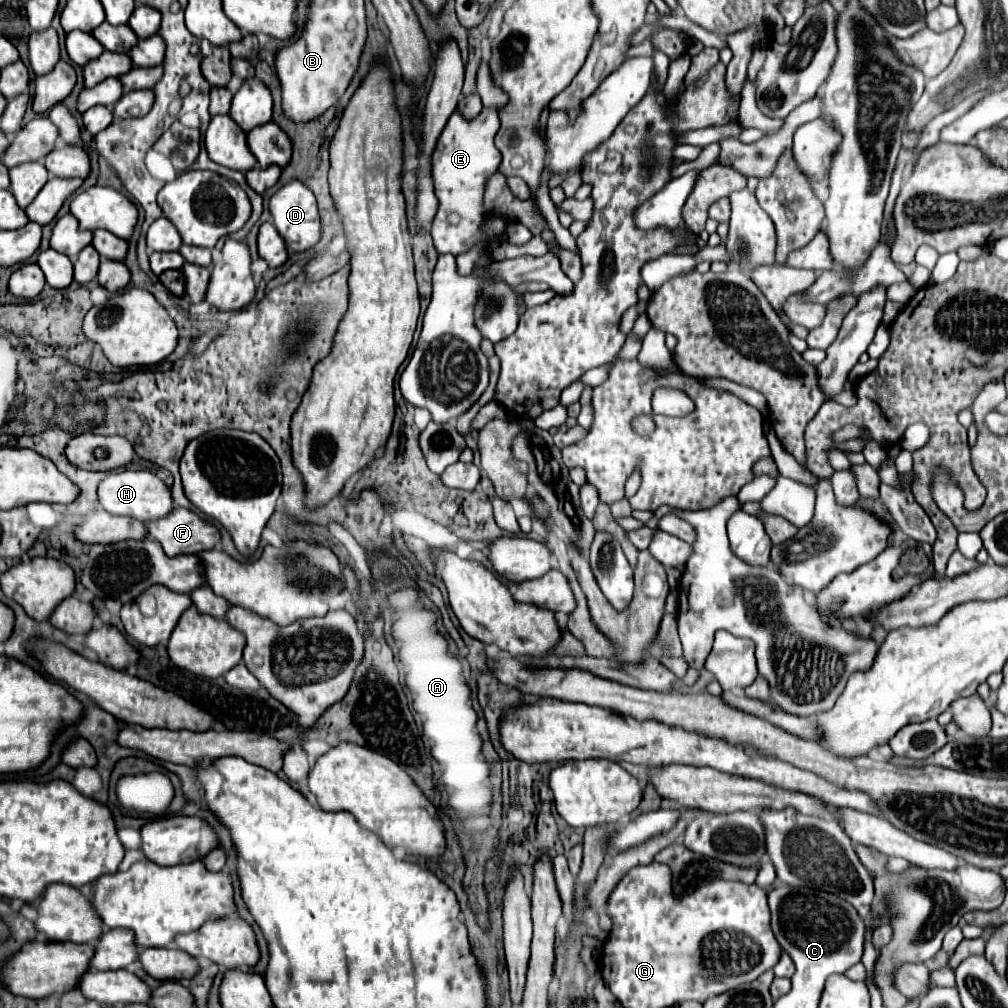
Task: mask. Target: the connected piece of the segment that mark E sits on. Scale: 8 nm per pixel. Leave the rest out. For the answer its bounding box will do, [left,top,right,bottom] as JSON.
[431,108,501,256]

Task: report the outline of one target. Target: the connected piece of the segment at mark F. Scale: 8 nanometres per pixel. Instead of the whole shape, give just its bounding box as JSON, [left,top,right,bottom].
[147,508,221,556]

